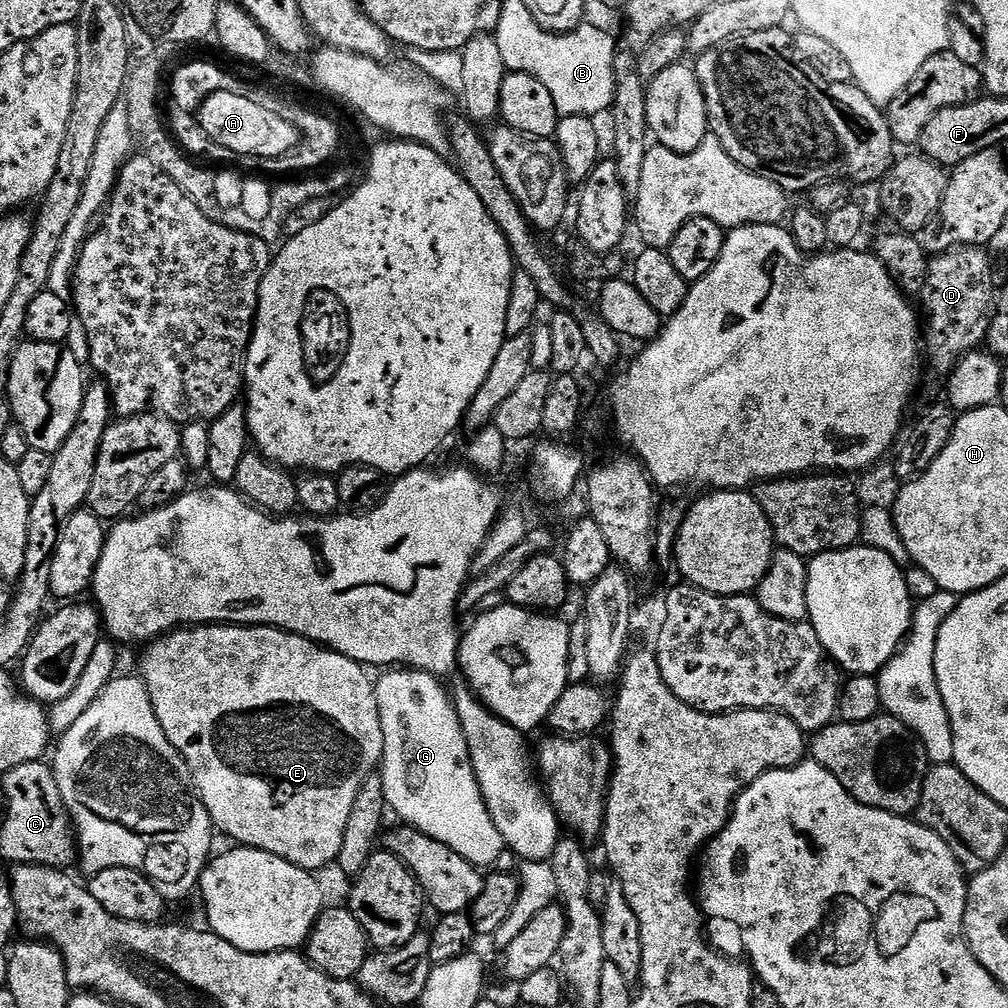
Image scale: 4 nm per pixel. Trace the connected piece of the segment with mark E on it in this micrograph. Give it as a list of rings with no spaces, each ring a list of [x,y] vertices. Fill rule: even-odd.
[[[217,622],[215,624],[206,624],[203,626],[185,626],[175,632],[168,633],[167,636],[160,637],[159,640],[151,641],[143,649],[144,657],[140,660],[140,676],[144,679],[143,691],[146,693],[148,703],[150,705],[151,715],[156,717],[159,731],[166,734],[166,738],[174,746],[174,750],[180,752],[186,765],[187,775],[192,775],[190,779],[191,787],[200,798],[200,803],[204,804],[209,812],[209,818],[217,829],[220,828],[228,836],[233,836],[237,845],[246,848],[257,848],[263,852],[274,854],[278,858],[282,858],[286,862],[290,862],[299,868],[307,868],[309,870],[317,870],[316,868],[324,868],[328,863],[335,861],[339,857],[342,850],[342,834],[346,834],[346,822],[350,818],[350,810],[354,806],[354,798],[358,798],[358,790],[362,790],[362,782],[366,782],[368,776],[373,775],[381,767],[384,759],[384,735],[382,734],[382,722],[378,714],[378,702],[376,701],[376,689],[374,680],[367,676],[365,665],[358,663],[357,660],[346,658],[342,654],[333,652],[331,648],[326,648],[307,640],[304,636],[296,636],[292,632],[283,632],[280,628],[269,628],[267,626],[245,626],[242,624],[230,624],[227,622]]]

